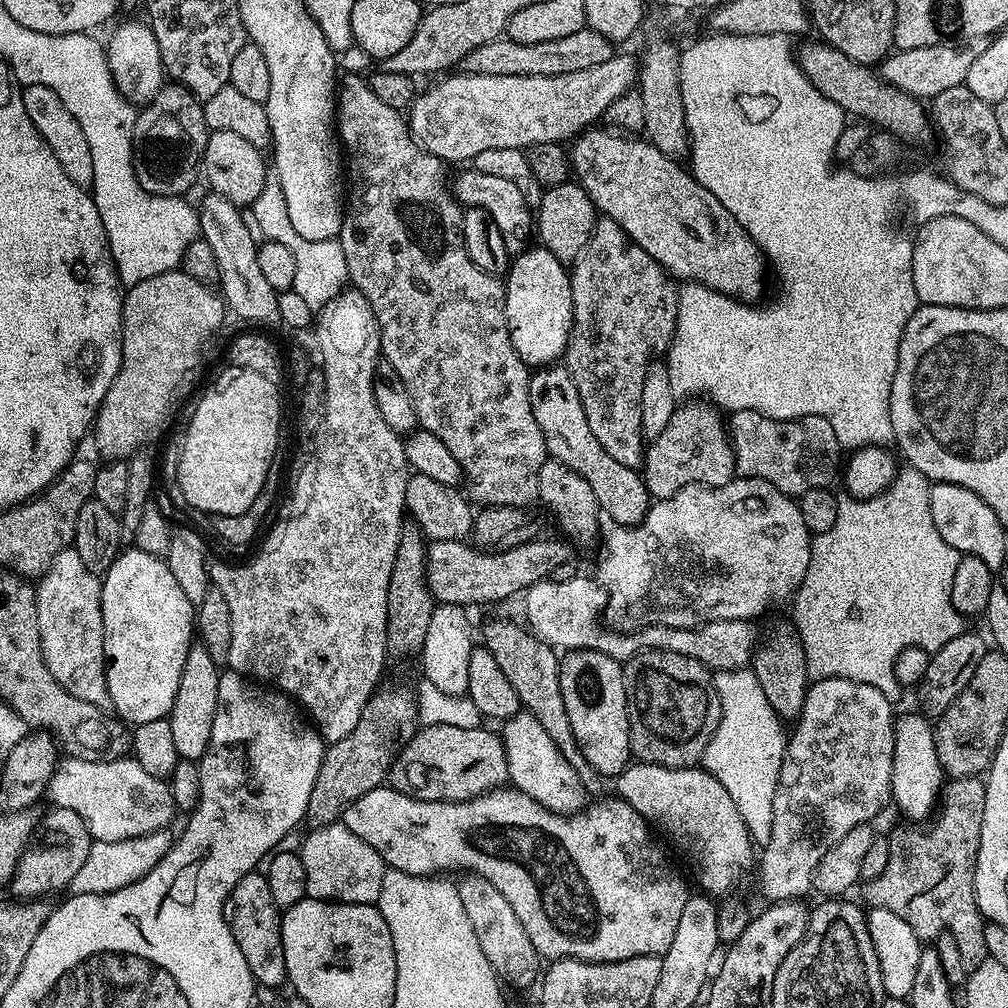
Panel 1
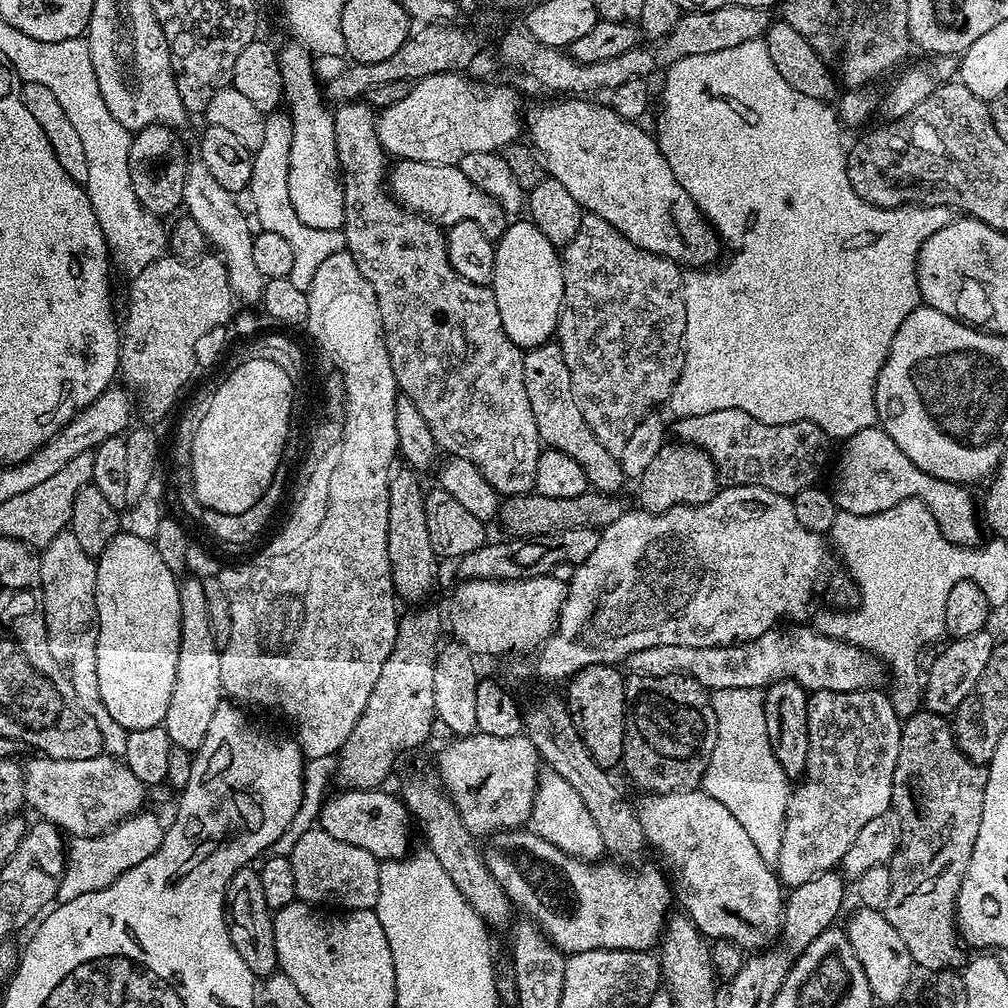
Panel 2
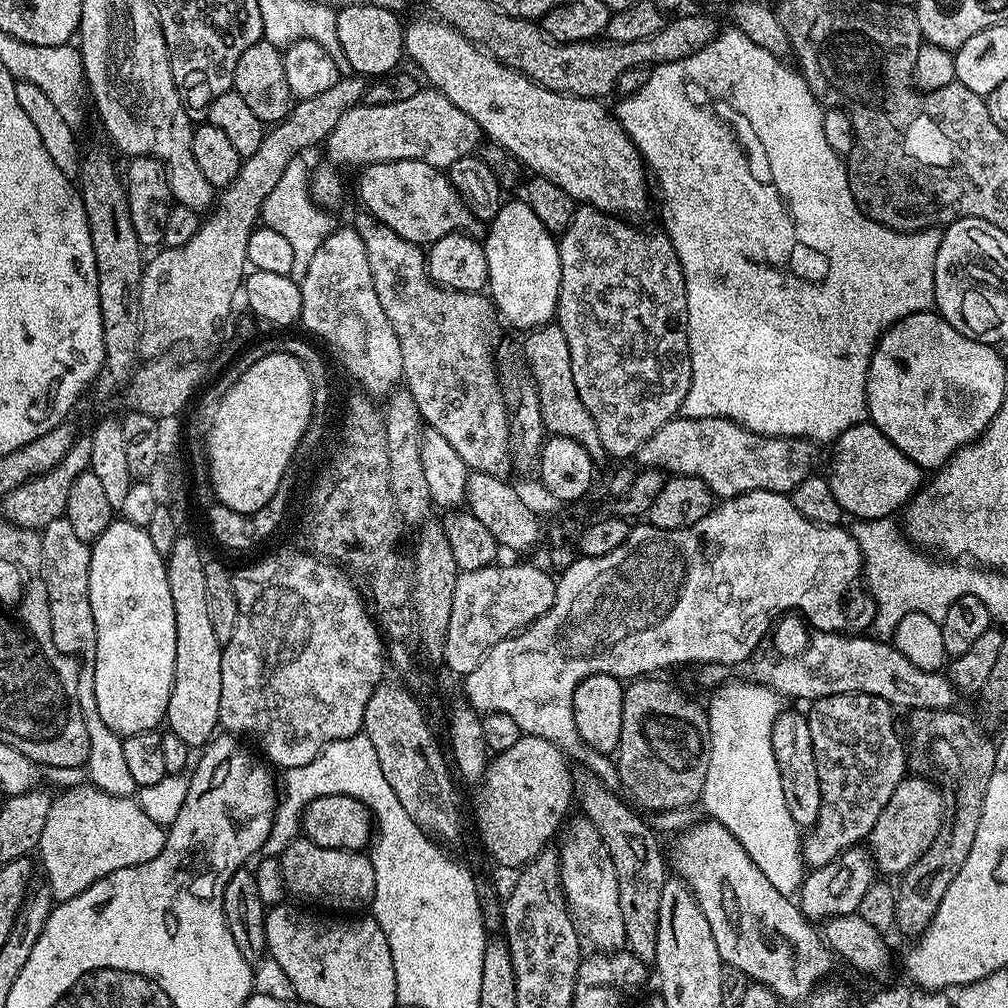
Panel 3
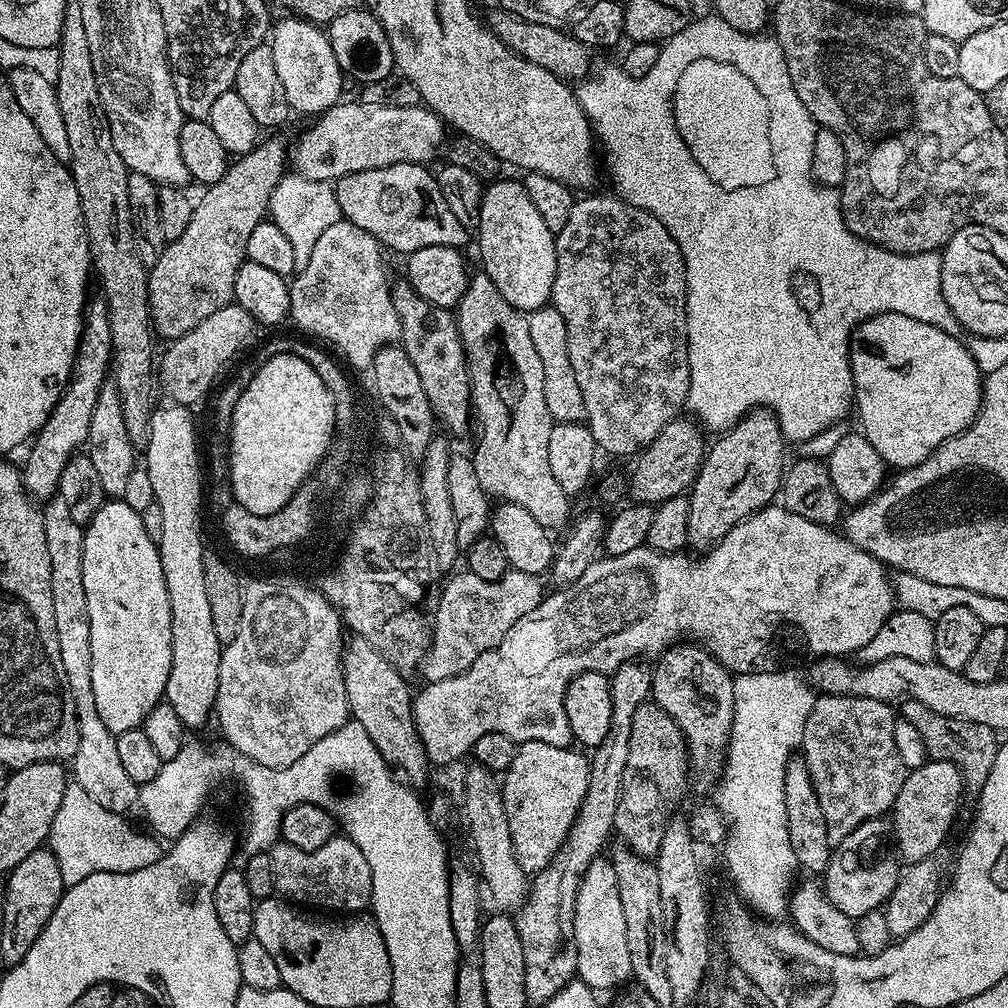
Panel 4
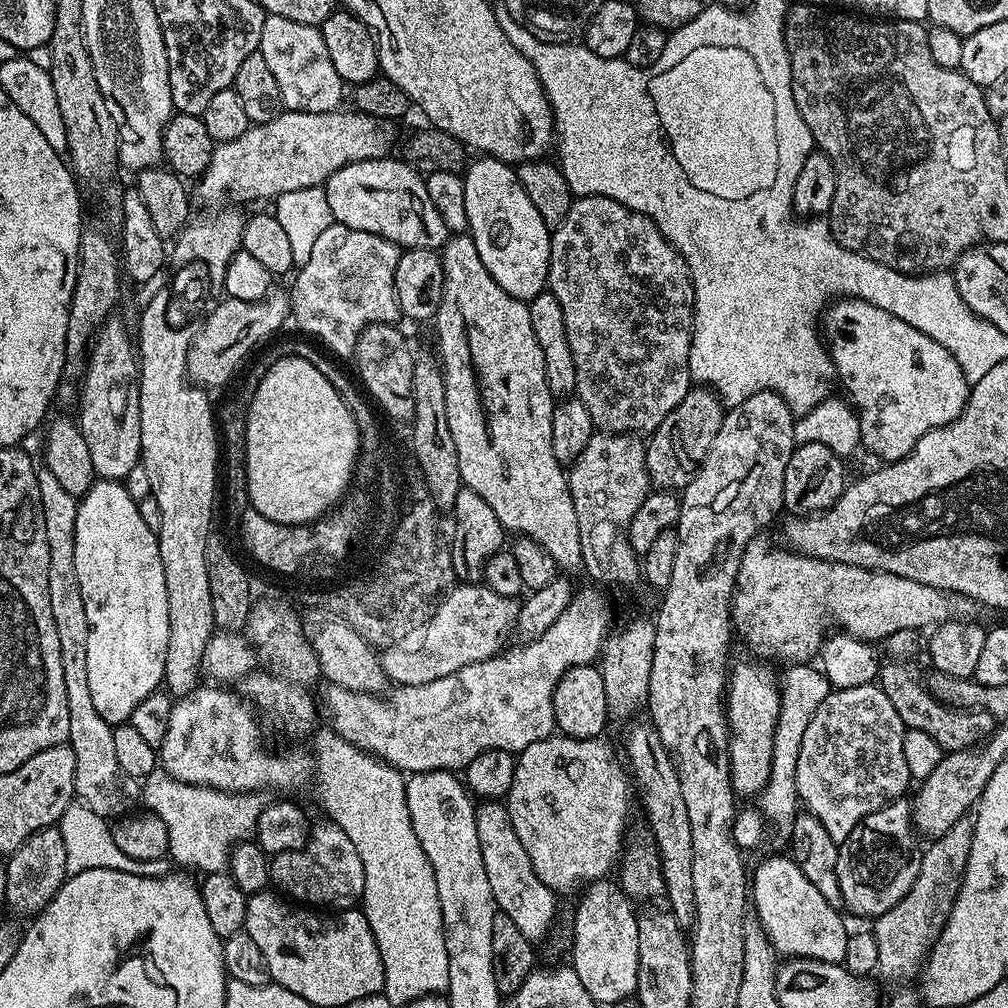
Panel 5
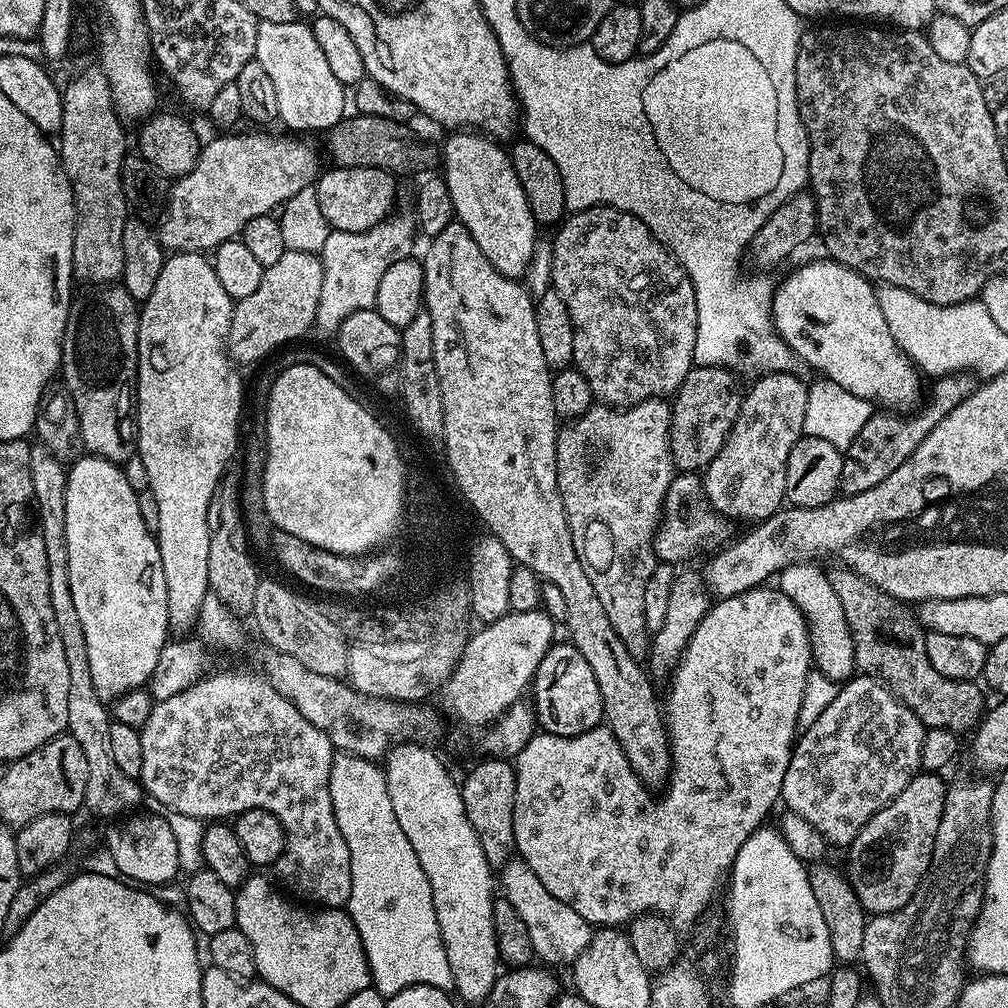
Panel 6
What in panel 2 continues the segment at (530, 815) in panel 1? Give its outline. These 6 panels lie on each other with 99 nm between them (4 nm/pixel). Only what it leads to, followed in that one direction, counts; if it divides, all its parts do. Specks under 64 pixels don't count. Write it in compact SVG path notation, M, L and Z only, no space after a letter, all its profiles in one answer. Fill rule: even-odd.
M344 790L339 793L341 796L333 800L325 799L318 813L318 827L330 834L330 838L338 838L338 842L350 842L350 846L362 846L362 850L370 850L370 854L374 854L381 862L403 860L410 852L408 843L412 840L413 825L403 799L384 791ZM509 830L507 832L497 832L483 845L482 855L484 864L498 878L504 893L512 899L513 905L517 909L524 911L523 915L531 920L533 924L538 925L544 935L552 941L554 947L559 948L565 954L574 952L585 952L586 950L598 950L599 948L609 948L610 950L626 950L627 952L646 952L657 947L662 933L666 927L666 921L669 919L670 911L668 907L674 904L674 892L670 887L670 880L663 871L660 872L627 872L624 868L619 868L616 864L604 864L605 862L589 862L579 860L576 856L571 856L562 851L558 846L554 846L538 835L535 830Z

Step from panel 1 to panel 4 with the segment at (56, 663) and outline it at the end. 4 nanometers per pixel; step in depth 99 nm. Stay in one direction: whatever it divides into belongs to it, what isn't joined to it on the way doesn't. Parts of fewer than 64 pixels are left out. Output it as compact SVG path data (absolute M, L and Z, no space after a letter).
M59 494L43 505L46 526L46 551L50 554L50 590L54 598L54 626L58 630L58 654L62 654L62 670L66 670L66 682L70 686L72 701L76 707L78 722L78 750L70 761L70 772L74 783L82 786L94 801L112 812L128 814L137 807L140 790L134 778L126 775L126 769L118 759L116 735L106 730L102 718L98 718L98 706L94 706L94 686L90 678L90 614L86 610L86 590L82 590L82 550L84 549L84 528L70 515L66 502Z

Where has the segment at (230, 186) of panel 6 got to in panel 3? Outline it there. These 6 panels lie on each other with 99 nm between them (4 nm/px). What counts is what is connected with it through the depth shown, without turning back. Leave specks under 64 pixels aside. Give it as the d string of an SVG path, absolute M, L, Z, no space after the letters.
M431 86L421 87L418 94L403 102L394 102L394 106L370 106L361 103L351 108L338 126L328 135L327 163L332 166L340 164L381 164L391 160L421 160L430 166L447 170L463 156L471 156L481 147L480 128L446 94L437 92Z

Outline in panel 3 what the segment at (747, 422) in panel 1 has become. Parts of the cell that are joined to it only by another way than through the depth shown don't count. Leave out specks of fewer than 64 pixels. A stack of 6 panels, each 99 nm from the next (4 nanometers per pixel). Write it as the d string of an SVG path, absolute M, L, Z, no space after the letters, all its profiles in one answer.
M677 418L654 430L654 434L639 447L634 460L642 468L653 467L668 474L698 478L712 491L713 497L730 500L743 492L758 490L792 493L798 482L806 482L806 478L817 471L816 447L813 441L802 436L763 436L727 418Z

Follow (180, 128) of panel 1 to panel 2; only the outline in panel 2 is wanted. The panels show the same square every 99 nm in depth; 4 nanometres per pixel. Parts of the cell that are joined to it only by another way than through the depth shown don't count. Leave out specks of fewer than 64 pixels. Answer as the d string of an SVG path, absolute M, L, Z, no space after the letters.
M155 124L141 128L132 137L130 146L130 182L134 186L134 194L138 194L138 202L150 214L168 218L175 208L184 203L184 187L190 157L180 141L181 133L164 124Z

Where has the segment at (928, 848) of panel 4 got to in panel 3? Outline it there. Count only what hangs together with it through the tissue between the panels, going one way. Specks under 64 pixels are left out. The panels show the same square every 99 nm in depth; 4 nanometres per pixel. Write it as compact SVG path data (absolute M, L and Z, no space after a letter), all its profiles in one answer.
M909 775L898 786L898 790L894 790L890 802L886 802L886 810L878 814L878 822L874 822L874 830L867 838L872 863L881 873L889 872L893 878L907 872L910 866L914 866L914 862L918 862L918 858L922 858L924 851L940 833L945 815L945 793L931 779Z

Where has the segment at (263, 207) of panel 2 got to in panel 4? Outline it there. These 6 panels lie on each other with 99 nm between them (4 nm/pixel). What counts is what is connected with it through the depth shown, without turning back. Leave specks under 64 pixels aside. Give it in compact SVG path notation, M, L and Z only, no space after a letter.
M285 174L278 182L278 186L274 186L274 194L270 194L267 215L272 223L278 226L278 230L284 231L286 238L290 241L290 247L294 249L294 266L297 270L304 268L306 262L310 262L314 245L318 243L318 238L322 238L325 230L342 219L335 187L329 181L306 178L299 174Z

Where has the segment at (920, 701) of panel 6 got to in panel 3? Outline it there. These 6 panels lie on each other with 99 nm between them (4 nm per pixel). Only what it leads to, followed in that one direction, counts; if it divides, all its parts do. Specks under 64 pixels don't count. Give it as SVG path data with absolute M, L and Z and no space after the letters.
M913 708L907 713L907 767L915 775L935 778L948 795L940 833L924 851L922 858L918 858L918 862L914 862L914 866L910 866L898 880L896 928L911 938L919 937L927 930L938 910L938 902L942 902L942 894L946 894L946 886L954 882L958 870L962 870L966 862L966 854L970 854L970 846L974 846L986 786L990 786L990 774L994 774L996 765L997 741L991 740L966 713L956 711L952 708Z

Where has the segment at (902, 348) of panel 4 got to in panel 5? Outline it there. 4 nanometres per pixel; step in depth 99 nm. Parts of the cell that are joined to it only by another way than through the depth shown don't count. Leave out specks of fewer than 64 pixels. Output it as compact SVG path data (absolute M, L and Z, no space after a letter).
M840 298L825 311L822 317L822 332L830 345L832 361L836 367L839 383L842 385L842 388L844 384L845 390L849 392L847 395L850 397L851 403L860 417L860 443L865 449L868 447L874 455L881 456L881 461L891 462L893 460L906 459L914 450L914 446L918 446L918 438L930 434L930 430L941 428L950 422L954 422L962 414L970 391L968 380L962 374L962 366L958 366L956 357L950 354L950 350L946 350L946 346L938 346L938 342L934 342L934 338L930 338L926 334L922 334L922 330L902 322L902 318L898 318L894 314L886 314L886 310L878 310L878 306L874 306L865 300Z

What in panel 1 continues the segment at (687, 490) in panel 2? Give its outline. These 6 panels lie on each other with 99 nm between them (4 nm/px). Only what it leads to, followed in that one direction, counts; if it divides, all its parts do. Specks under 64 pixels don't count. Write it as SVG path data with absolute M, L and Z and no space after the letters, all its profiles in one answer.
M700 402L681 403L667 423L666 430L662 430L662 434L658 434L658 438L647 445L642 475L653 501L670 498L691 484L717 488L728 484L737 475L732 441L728 439L726 420L721 409L708 402L696 403Z

